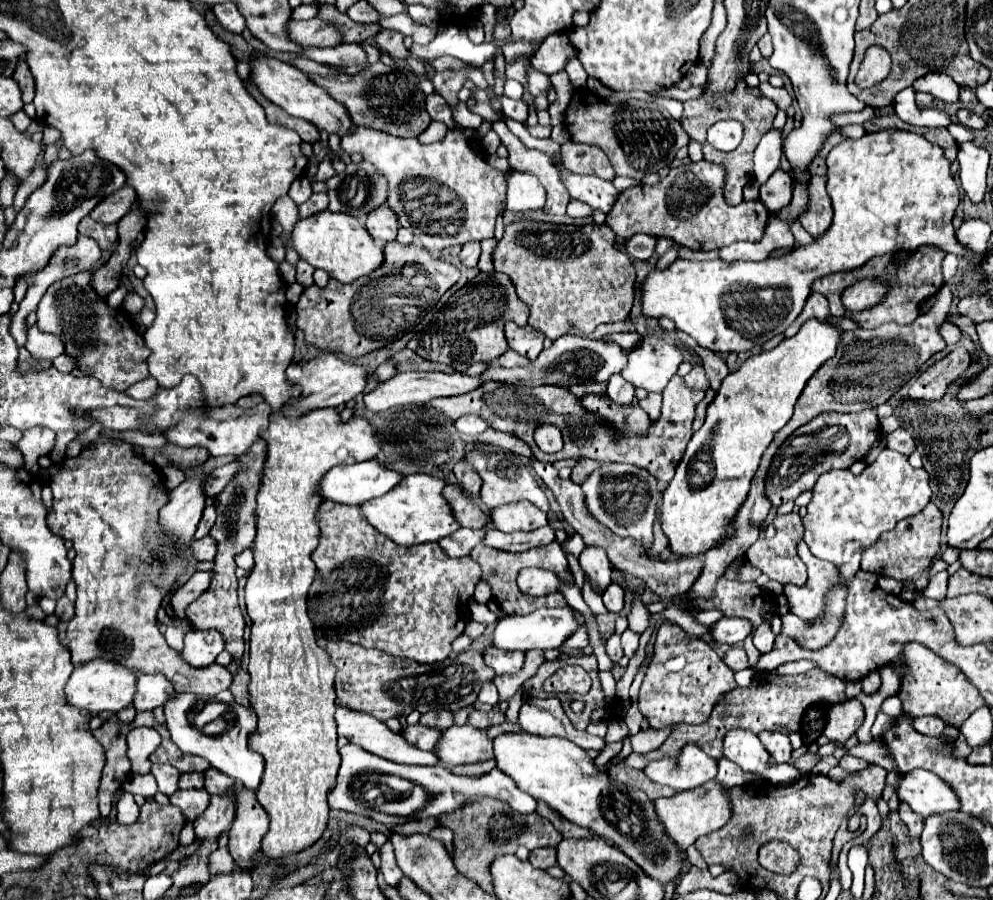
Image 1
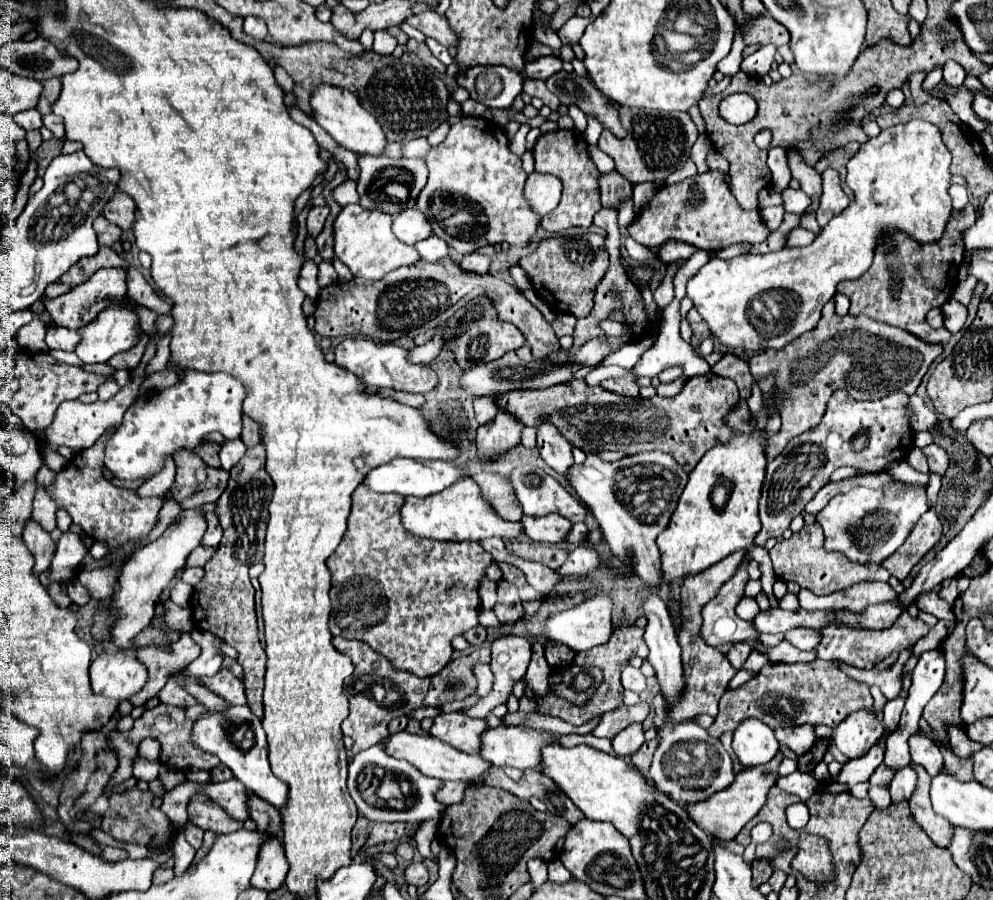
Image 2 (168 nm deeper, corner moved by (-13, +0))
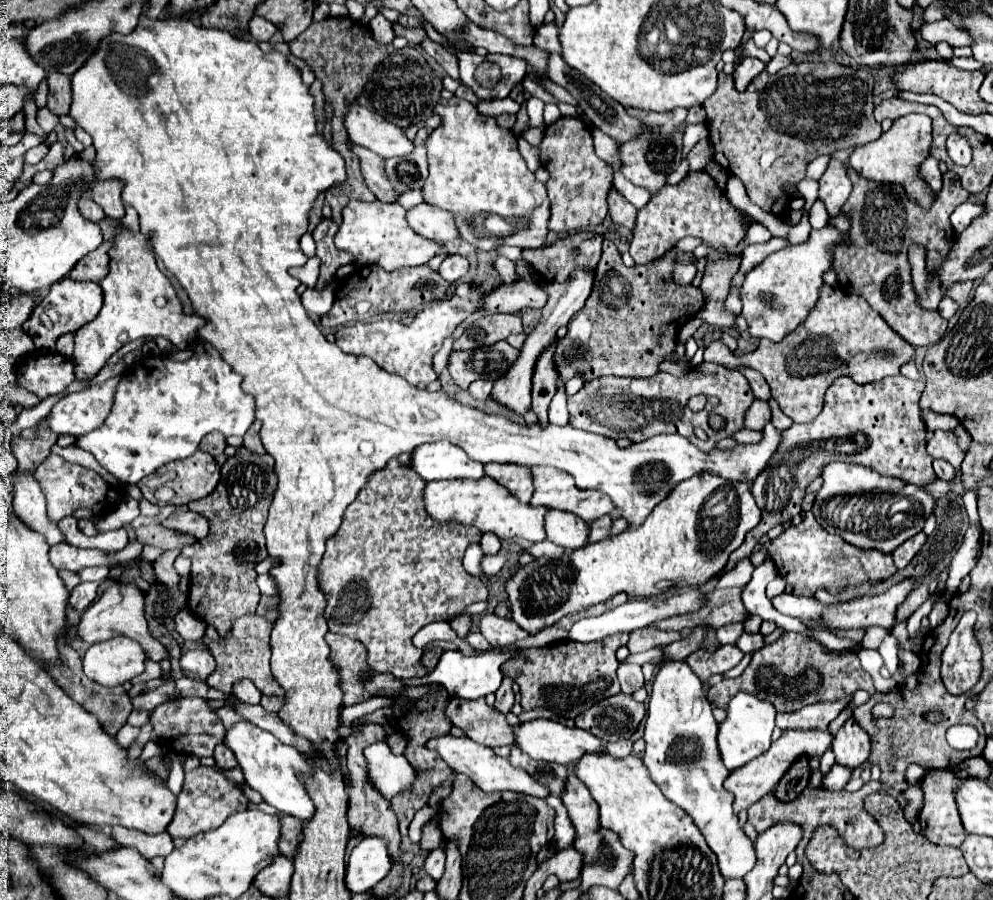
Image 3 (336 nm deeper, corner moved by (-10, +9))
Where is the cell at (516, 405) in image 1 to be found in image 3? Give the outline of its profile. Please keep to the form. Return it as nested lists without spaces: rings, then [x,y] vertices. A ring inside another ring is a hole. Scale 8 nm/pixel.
[[[704,362],[680,378],[666,372],[658,372],[652,378],[596,378],[592,382],[586,382],[574,396],[568,396],[568,410],[570,426],[586,432],[602,434],[614,440],[628,438],[632,442],[642,442],[654,434],[680,434],[688,438],[694,446],[700,446],[700,450],[708,452],[716,446],[720,438],[730,438],[736,430],[744,426],[744,414],[748,412],[754,400],[756,398],[750,390],[750,384],[740,372]],[[698,394],[718,396],[720,404],[714,406],[714,412],[726,420],[724,430],[712,430],[708,426],[708,414],[692,412],[688,408],[688,398]],[[698,426],[708,434],[706,442],[696,438],[694,428]]]

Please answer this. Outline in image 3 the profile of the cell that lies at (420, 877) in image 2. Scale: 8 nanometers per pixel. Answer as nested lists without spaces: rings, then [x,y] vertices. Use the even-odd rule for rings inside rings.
[[[436,848],[428,854],[424,868],[434,880],[440,880],[442,874],[444,874],[444,862],[446,862],[446,852],[442,848]]]

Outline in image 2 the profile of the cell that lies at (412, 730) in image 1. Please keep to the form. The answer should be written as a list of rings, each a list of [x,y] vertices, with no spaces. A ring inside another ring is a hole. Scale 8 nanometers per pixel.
[[[443,713],[435,719],[431,727],[431,735],[441,739],[443,743],[449,743],[465,753],[477,753],[479,751],[479,737],[481,731],[487,729],[485,719],[469,719],[461,713]]]

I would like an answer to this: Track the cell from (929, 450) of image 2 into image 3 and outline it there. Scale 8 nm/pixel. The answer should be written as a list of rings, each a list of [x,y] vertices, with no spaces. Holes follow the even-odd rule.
[[[934,460],[934,472],[940,480],[946,480],[946,482],[952,482],[956,478],[956,470],[944,460]]]

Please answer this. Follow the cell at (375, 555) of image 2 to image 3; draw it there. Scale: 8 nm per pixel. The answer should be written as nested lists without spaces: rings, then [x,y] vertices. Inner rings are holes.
[[[396,458],[390,460],[386,464],[384,470],[372,474],[368,486],[358,494],[358,498],[346,508],[344,512],[344,518],[342,518],[342,526],[338,528],[338,532],[328,538],[326,542],[326,552],[324,552],[324,558],[318,566],[318,584],[326,596],[326,608],[324,608],[324,618],[328,622],[328,628],[330,632],[336,632],[336,634],[342,634],[342,636],[348,636],[352,640],[358,640],[366,646],[366,662],[370,666],[370,670],[374,672],[390,672],[394,674],[396,678],[422,678],[426,676],[426,668],[420,664],[420,658],[422,658],[422,650],[416,648],[412,644],[412,636],[424,628],[426,624],[434,622],[434,620],[452,620],[454,616],[462,614],[462,610],[468,606],[468,604],[474,604],[474,602],[482,602],[488,598],[488,588],[486,584],[478,578],[478,576],[472,576],[464,570],[462,566],[462,558],[464,558],[464,552],[468,548],[468,544],[472,540],[480,540],[482,532],[480,530],[474,530],[474,526],[458,526],[458,522],[446,522],[446,526],[442,526],[440,522],[434,522],[434,518],[430,518],[430,514],[426,514],[426,508],[424,508],[424,502],[422,502],[422,490],[424,490],[426,482],[422,478],[418,478],[418,474],[414,474],[414,470],[406,470],[406,466],[402,466]]]

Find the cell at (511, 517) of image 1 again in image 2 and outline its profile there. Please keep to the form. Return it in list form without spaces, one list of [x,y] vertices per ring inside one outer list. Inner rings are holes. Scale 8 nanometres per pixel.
[[[523,515],[521,523],[525,535],[531,541],[539,543],[561,543],[571,527],[569,519],[565,519],[563,515],[543,515],[543,517]]]

